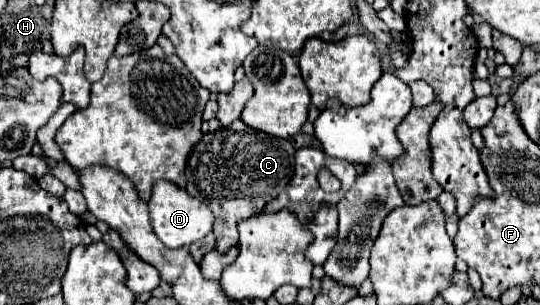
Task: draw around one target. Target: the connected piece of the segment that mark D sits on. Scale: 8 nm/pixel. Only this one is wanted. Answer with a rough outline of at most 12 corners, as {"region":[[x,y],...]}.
{"region":[[168,180],[154,182],[150,224],[168,248],[212,232],[214,214]]}

